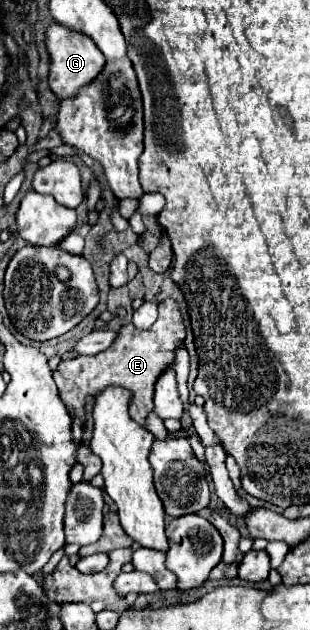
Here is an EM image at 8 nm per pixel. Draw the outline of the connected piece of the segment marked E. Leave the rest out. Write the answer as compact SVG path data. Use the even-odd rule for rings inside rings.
M165 299L159 305L159 319L155 321L153 327L141 331L137 327L123 325L109 349L103 353L91 355L91 357L75 357L61 361L57 371L53 373L53 379L59 389L59 397L63 403L71 409L77 411L81 419L85 419L83 405L87 395L97 395L101 393L107 385L121 385L133 393L133 401L129 405L131 417L145 427L147 415L153 411L153 393L155 393L155 381L161 377L161 373L175 363L175 351L183 345L185 341L185 323L183 315L179 311L179 305L175 299Z

